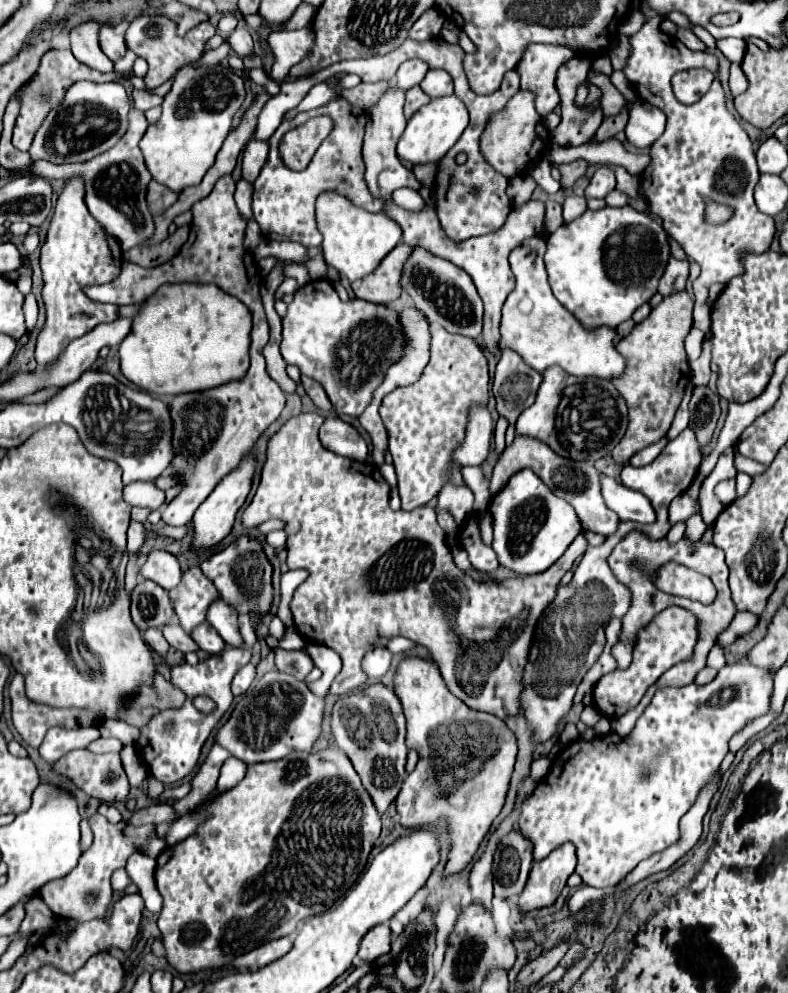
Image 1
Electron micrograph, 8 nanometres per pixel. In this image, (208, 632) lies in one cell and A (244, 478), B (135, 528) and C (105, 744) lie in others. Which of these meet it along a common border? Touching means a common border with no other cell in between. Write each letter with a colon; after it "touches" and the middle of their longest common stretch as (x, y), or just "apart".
A: apart
B: apart
C: apart

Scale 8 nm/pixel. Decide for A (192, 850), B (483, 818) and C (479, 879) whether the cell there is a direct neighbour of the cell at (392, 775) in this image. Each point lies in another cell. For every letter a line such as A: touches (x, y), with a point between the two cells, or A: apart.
A: touches (358, 776)
B: touches (404, 717)
C: apart

